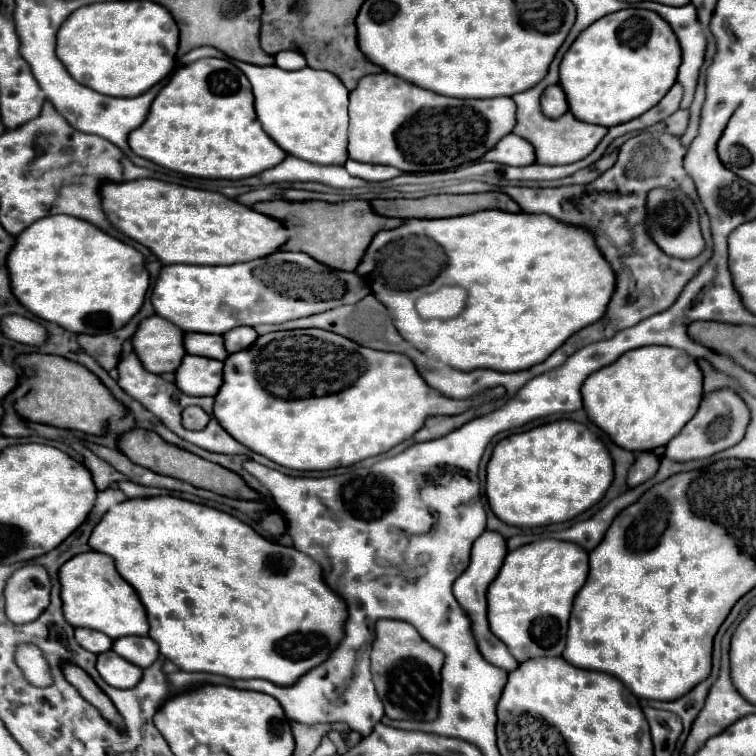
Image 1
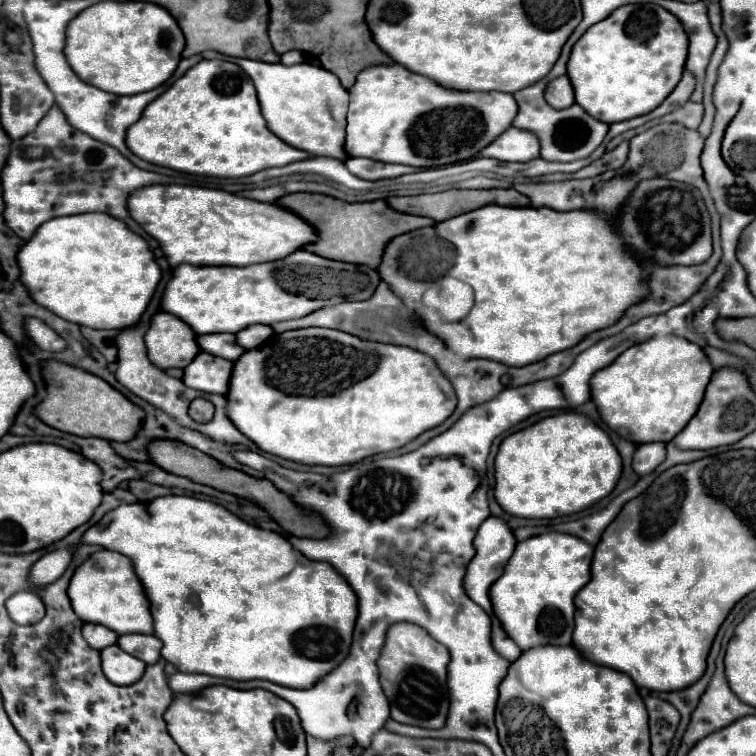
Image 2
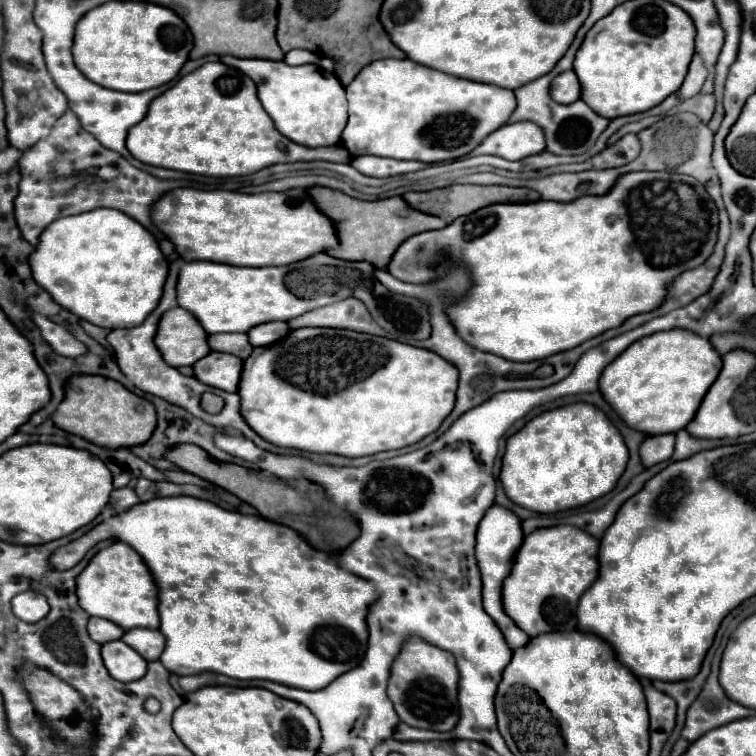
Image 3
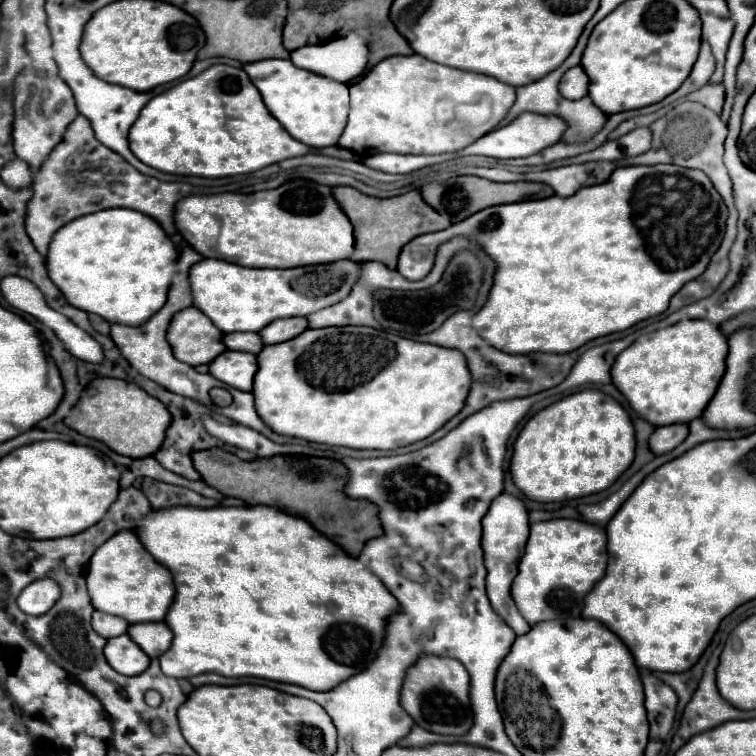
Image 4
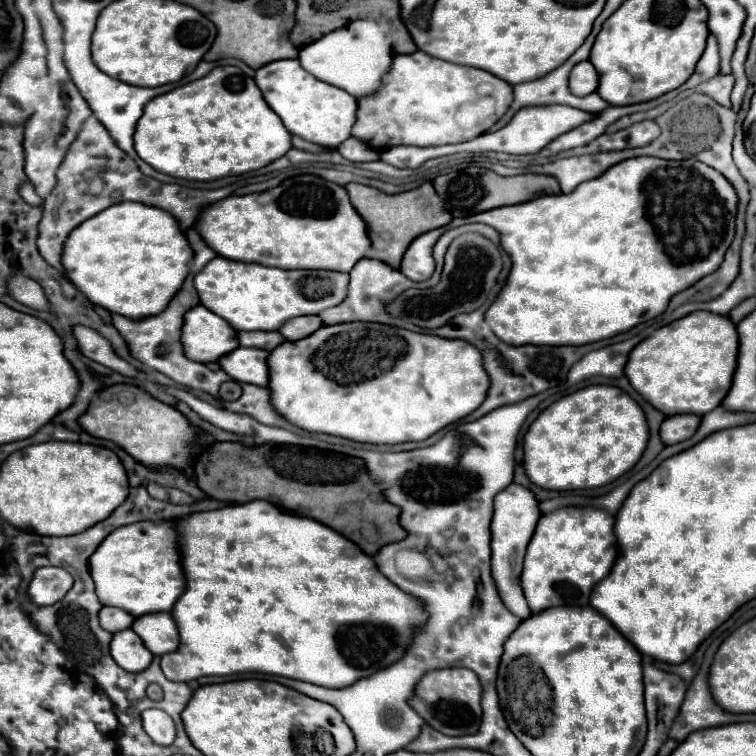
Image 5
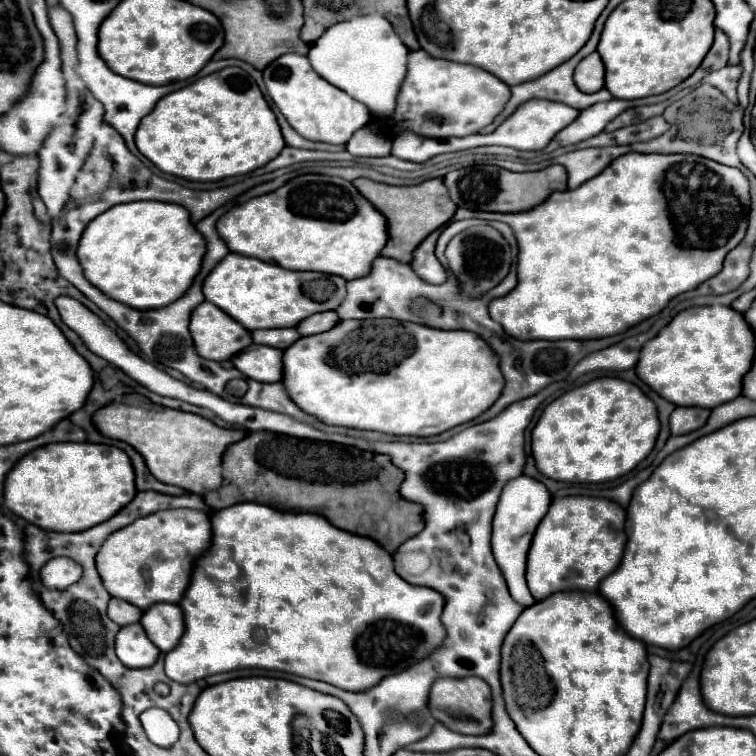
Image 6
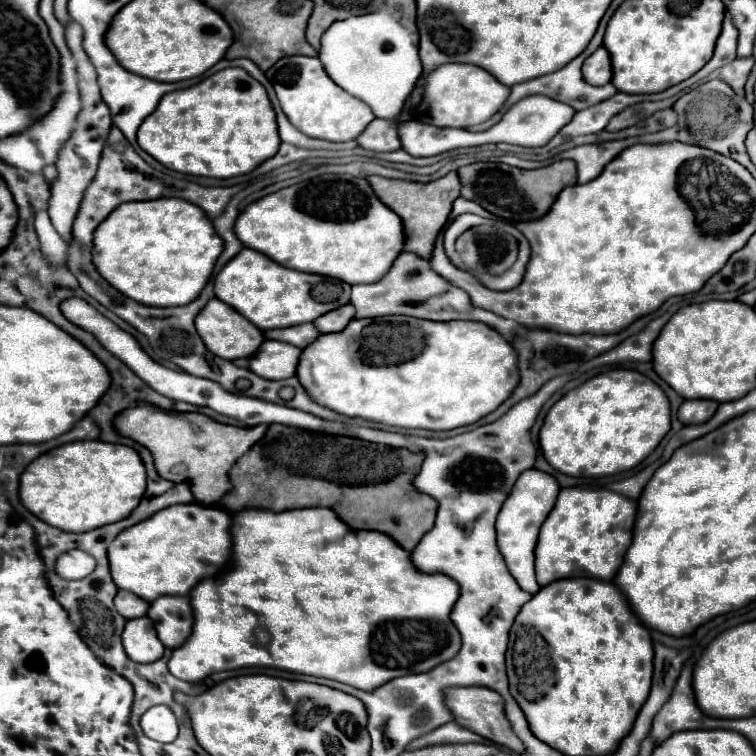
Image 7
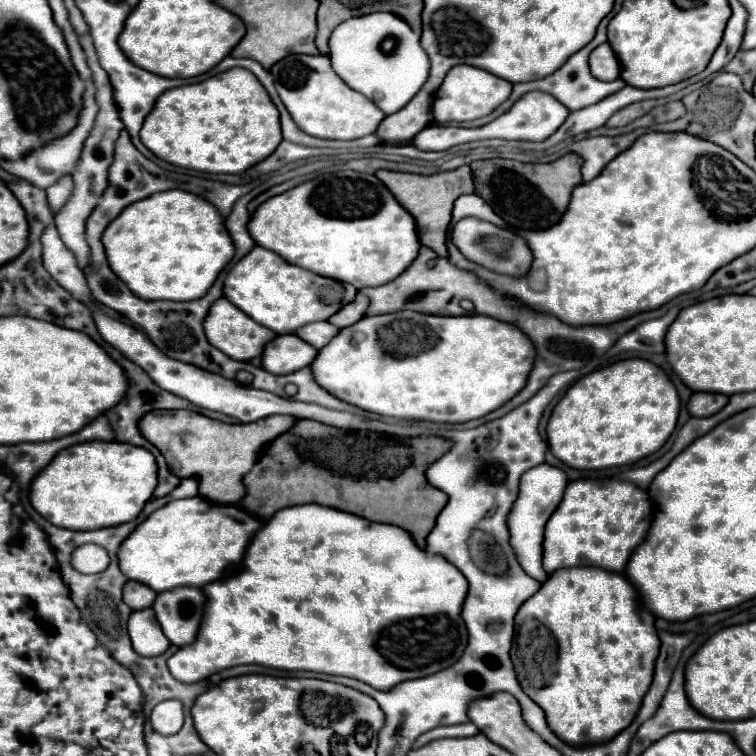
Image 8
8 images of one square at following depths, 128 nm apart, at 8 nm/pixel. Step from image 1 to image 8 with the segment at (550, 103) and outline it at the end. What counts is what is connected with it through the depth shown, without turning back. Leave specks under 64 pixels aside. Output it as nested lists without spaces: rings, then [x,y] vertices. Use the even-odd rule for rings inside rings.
[[[600,44],[592,54],[590,54],[590,72],[594,78],[602,82],[616,80],[620,76],[620,64],[610,48],[610,44]]]

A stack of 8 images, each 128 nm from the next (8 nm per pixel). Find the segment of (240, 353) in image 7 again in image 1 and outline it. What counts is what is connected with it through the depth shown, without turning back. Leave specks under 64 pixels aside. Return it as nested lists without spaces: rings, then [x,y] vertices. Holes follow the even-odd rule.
[[[160,316],[142,320],[132,336],[132,350],[152,374],[174,372],[184,358],[184,332]]]

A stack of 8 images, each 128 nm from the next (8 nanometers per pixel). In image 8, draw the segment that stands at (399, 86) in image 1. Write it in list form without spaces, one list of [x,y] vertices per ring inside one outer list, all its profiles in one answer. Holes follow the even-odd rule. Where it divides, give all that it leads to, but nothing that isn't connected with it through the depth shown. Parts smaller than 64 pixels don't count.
[[[460,64],[448,70],[442,86],[438,88],[432,104],[434,122],[448,124],[448,122],[470,122],[476,118],[482,118],[496,110],[512,92],[512,84],[504,82],[502,78],[496,78],[494,74],[488,74],[486,70],[480,70],[476,66]]]

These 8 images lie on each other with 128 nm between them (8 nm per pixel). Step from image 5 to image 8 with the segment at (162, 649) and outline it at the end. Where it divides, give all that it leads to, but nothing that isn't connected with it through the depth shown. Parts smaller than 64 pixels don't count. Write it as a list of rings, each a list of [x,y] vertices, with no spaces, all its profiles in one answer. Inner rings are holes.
[[[174,588],[160,592],[152,610],[158,624],[162,626],[164,636],[174,646],[192,644],[200,626],[204,606],[204,594],[200,588]]]

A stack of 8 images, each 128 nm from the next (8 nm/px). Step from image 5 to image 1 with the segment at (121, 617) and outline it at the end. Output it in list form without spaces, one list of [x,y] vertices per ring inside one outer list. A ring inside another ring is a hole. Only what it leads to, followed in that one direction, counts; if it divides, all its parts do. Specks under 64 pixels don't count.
[[[76,628],[76,642],[92,654],[102,654],[102,652],[108,652],[112,648],[112,640],[106,634],[100,634],[96,630]]]

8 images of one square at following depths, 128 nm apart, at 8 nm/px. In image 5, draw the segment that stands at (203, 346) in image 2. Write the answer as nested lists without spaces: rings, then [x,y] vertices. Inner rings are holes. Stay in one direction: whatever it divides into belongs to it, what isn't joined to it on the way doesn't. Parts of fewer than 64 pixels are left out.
[[[238,332],[240,346],[246,348],[262,348],[262,350],[274,350],[278,344],[284,342],[278,332]]]

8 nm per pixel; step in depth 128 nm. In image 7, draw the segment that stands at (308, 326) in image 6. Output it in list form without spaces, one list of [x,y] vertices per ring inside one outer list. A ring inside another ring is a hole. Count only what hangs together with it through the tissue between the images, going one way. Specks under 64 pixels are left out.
[[[346,304],[346,306],[342,306],[342,308],[336,308],[336,310],[328,312],[328,314],[322,314],[320,318],[316,318],[316,320],[314,320],[314,326],[316,326],[322,334],[326,334],[326,332],[340,332],[340,330],[346,328],[346,324],[348,324],[352,318],[354,318],[354,310],[352,310],[350,304]]]

